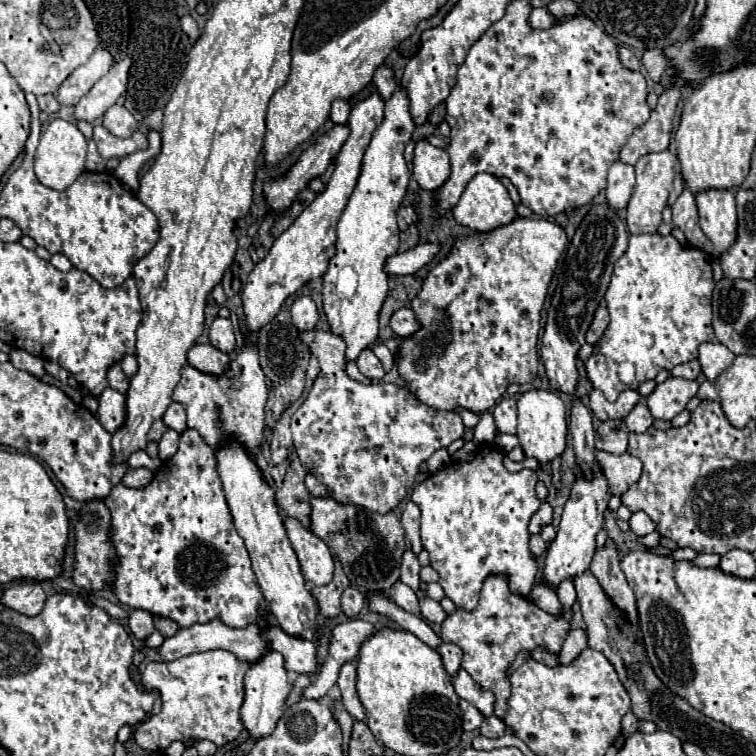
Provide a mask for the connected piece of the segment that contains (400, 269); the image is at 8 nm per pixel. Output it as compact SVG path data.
M439 244L413 246L407 252L395 254L393 258L389 258L389 262L385 264L385 272L387 274L397 274L397 276L415 274L419 268L429 264L437 252L439 252Z

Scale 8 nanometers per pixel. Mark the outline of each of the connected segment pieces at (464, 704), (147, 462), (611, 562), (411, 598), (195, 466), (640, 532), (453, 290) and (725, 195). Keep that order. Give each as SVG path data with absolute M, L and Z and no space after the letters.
M461 700L459 706L463 710L463 728L465 730L477 730L481 726L481 722L485 720L485 716L473 704L469 704L467 700Z
M137 450L137 452L133 452L131 456L129 456L129 466L131 468L137 468L137 466L149 466L153 472L161 466L161 462L159 460L153 460L153 458L149 458L143 450Z
M605 544L603 548L597 548L589 570L599 580L601 588L613 600L613 604L619 610L623 610L627 620L631 624L639 624L639 612L637 612L637 604L635 604L635 594L633 594L631 586L627 584L623 570L619 568L617 550L613 546L609 546L609 544Z
M397 582L393 600L395 600L395 604L401 606L403 610L407 610L407 612L411 612L411 614L419 614L419 600L417 600L415 592L413 592L409 586L405 586L403 582Z
M187 428L181 434L177 454L157 470L155 478L145 488L129 488L119 482L103 502L111 512L109 538L117 552L117 564L113 564L115 582L111 590L121 604L169 618L181 628L215 618L231 628L245 628L257 622L263 594L251 568L245 542L233 524L217 472L215 450L205 444L197 430Z
M635 512L629 520L629 528L637 534L637 536L645 536L649 532L653 532L657 528L657 524L645 514L645 512Z
M515 218L511 224L499 226L487 234L455 236L451 252L429 270L419 294L411 302L411 310L419 320L419 330L403 338L395 354L397 370L407 390L435 410L457 412L457 408L465 408L481 414L503 398L509 384L533 382L539 366L537 338L541 310L565 248L565 230L545 218Z
M703 190L695 194L699 226L719 252L725 252L737 234L737 212L733 190Z

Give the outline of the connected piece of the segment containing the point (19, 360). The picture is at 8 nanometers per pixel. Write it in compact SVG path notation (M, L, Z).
M11 348L9 360L11 360L11 364L13 364L15 368L25 370L25 372L37 376L37 378L41 378L41 376L45 374L43 358L37 358L37 356L33 356L33 354L29 354L29 352L21 350L21 348Z

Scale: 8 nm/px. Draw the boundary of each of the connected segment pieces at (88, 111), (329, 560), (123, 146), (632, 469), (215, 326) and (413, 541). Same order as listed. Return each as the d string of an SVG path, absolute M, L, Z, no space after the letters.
M123 58L117 64L113 64L113 68L89 90L89 94L79 100L79 104L75 106L75 118L93 122L95 118L103 116L105 110L113 106L119 96L125 94L129 68L131 58Z
M285 516L283 524L287 528L293 550L299 558L305 580L315 586L329 584L333 578L333 554L329 546L291 516Z
M103 126L93 128L93 140L97 144L99 154L105 160L107 158L125 158L137 150L147 148L147 136L143 136L141 132L135 132L131 138L117 138Z
M597 452L595 454L597 462L603 468L603 474L609 480L611 494L623 494L629 490L641 476L641 460L631 456L631 454L611 454L611 452Z
M215 318L209 330L209 340L215 348L231 354L235 350L235 336L229 318Z
M407 502L407 508L401 516L401 524L407 532L407 540L411 544L411 550L415 556L421 554L423 546L421 546L421 540L419 540L419 510L417 510L417 504L413 502Z

